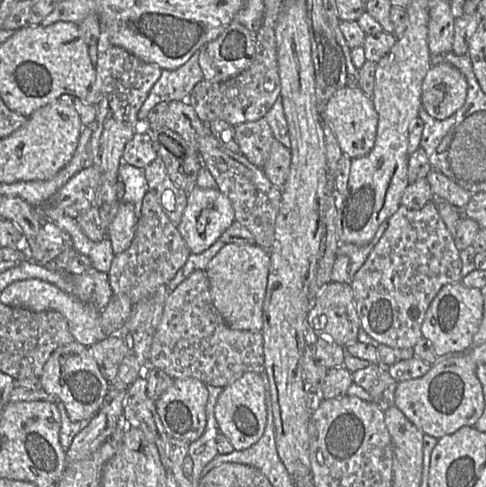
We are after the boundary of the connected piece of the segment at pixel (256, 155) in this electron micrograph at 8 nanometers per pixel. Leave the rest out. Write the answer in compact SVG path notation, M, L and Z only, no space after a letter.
M265 118L239 124L234 129L239 152L250 163L263 168L270 155L274 140L271 128Z

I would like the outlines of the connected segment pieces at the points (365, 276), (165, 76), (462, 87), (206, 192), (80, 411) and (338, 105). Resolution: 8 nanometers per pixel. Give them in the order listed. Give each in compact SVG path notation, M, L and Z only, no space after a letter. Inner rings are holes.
M433 201L421 209L400 206L387 223L384 234L365 263L351 278L350 285L361 330L376 344L401 349L413 348L422 337L421 325L432 300L445 285L460 282L462 279L460 251Z
M204 46L176 70L162 70L160 78L152 87L138 113L140 122L147 122L152 108L161 102L186 101L195 85L202 81L203 72L199 65L199 54Z
M450 63L433 64L422 82L421 107L435 119L447 119L463 106L467 91L467 80L458 68Z
M194 186L188 198L181 222L177 226L191 253L200 254L212 246L235 221L235 212L228 197L217 188L202 189Z
M76 341L57 348L45 363L39 376L42 389L54 395L65 407L72 422L86 422L100 408L109 383L102 376L87 346Z
M358 86L344 87L338 90L326 104L321 106L321 118L323 126L328 125L332 130L342 152L349 157L356 158L369 154L372 150L377 133L378 113L375 110L371 97L367 96Z

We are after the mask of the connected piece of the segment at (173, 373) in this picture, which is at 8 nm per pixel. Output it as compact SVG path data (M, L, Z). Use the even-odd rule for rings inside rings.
M196 270L167 297L160 322L153 336L148 367L164 371L172 379L196 378L206 385L225 388L246 372L263 373L265 356L261 331L230 328L214 307L205 270Z

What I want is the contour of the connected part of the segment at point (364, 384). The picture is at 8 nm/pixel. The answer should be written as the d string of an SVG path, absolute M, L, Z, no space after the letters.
M380 363L352 372L353 383L363 388L383 411L395 406L397 382L389 373L389 367Z

